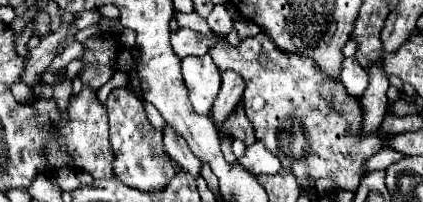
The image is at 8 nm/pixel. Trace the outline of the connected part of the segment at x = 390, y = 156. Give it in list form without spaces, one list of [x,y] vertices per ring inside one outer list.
[[[383,148],[364,162],[363,170],[365,170],[365,173],[375,170],[385,170],[391,164],[398,162],[403,157],[404,155],[400,152],[391,150],[390,148]]]

